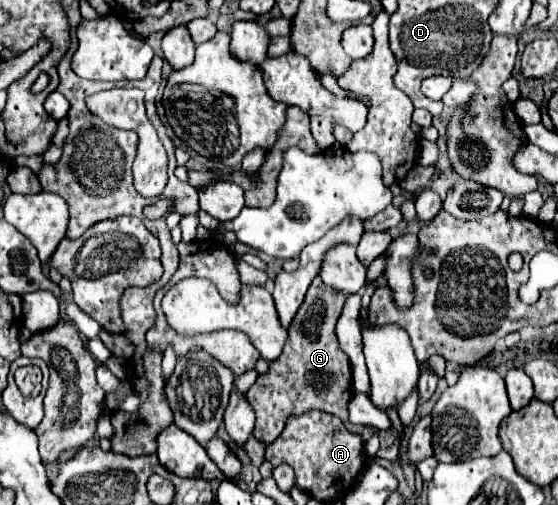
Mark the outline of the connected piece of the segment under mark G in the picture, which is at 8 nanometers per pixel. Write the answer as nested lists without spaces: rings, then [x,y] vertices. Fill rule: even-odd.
[[[318,276],[318,280],[310,284],[306,300],[288,328],[284,352],[270,364],[266,374],[256,378],[254,386],[246,392],[246,400],[256,414],[254,438],[264,446],[272,444],[280,436],[288,416],[292,414],[322,410],[338,416],[342,422],[348,422],[348,404],[352,400],[352,392],[348,392],[352,390],[352,366],[348,356],[340,350],[334,332],[344,302],[346,294],[326,288]]]

